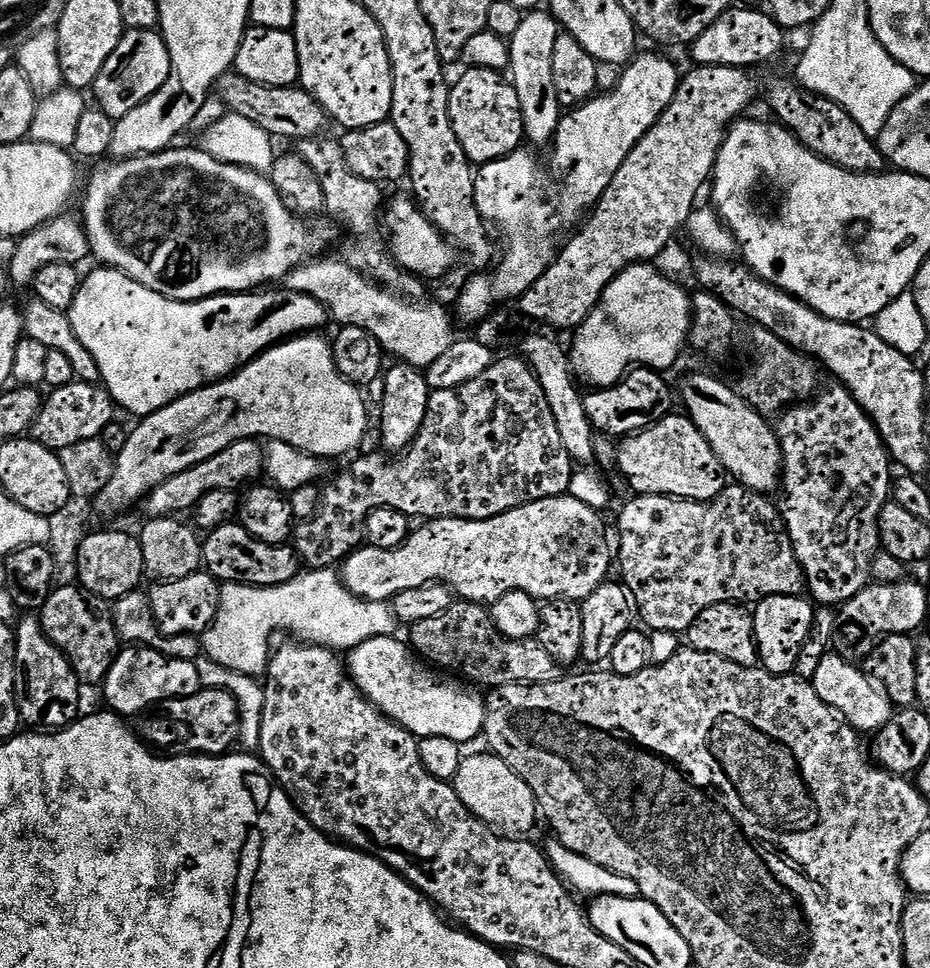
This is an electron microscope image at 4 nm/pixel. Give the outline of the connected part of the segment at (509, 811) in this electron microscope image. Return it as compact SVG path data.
M465 755L454 777L456 797L477 820L508 838L524 838L538 820L536 795L524 781L521 773L507 764L501 756Z

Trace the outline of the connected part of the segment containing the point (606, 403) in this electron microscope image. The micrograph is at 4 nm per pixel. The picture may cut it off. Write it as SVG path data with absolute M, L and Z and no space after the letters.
M637 367L611 388L593 391L593 396L585 395L584 409L593 433L627 438L637 432L645 432L669 415L668 384L660 376L663 375L659 371Z

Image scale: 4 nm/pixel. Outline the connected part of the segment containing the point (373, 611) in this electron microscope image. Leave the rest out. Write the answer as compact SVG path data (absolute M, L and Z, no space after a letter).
M332 568L314 569L301 571L299 576L291 580L286 584L279 584L278 586L270 586L269 588L255 588L249 584L224 584L220 590L220 605L216 611L216 616L212 620L212 624L209 625L208 631L203 633L202 636L202 648L206 653L207 659L212 660L216 664L226 666L230 670L240 672L244 676L251 676L253 678L260 678L268 671L268 661L270 659L270 648L268 652L268 639L271 638L272 632L293 632L297 636L297 641L303 642L308 646L319 646L329 650L351 650L358 647L362 642L370 642L374 638L379 636L392 636L395 633L395 628L398 628L398 621L396 616L393 615L391 607L387 603L379 604L378 602L370 602L369 600L359 600L357 596L353 596L347 588L344 587L341 577L336 576L335 571Z

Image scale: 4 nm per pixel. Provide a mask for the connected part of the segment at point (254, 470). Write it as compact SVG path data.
M239 440L226 450L214 454L204 462L198 462L170 478L166 478L159 485L147 493L148 501L144 504L145 517L168 518L173 514L180 514L186 508L191 509L199 504L200 499L211 492L227 493L228 488L236 488L239 484L247 485L262 472L262 452L256 440Z

